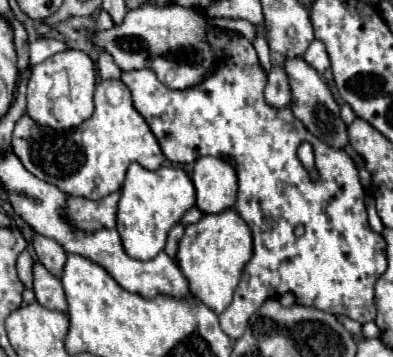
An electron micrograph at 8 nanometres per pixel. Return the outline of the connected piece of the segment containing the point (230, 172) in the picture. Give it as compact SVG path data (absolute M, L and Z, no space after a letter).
M200 157L194 165L196 207L202 213L222 213L236 203L236 173L230 163L218 157Z

